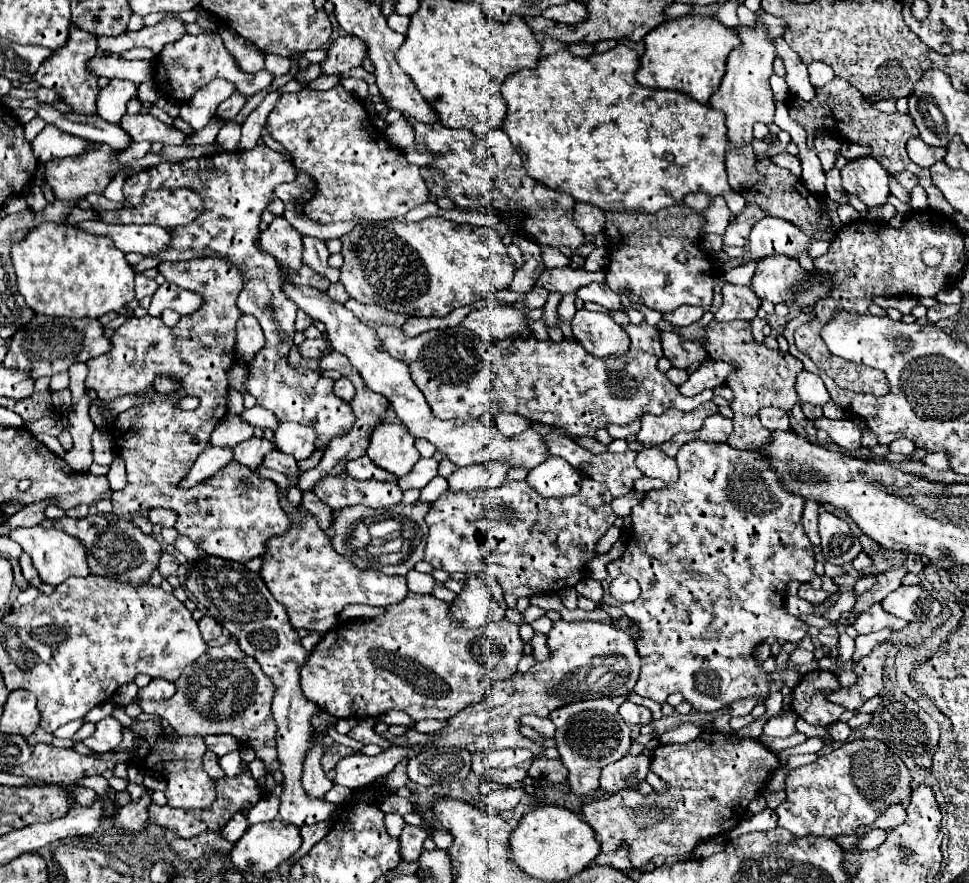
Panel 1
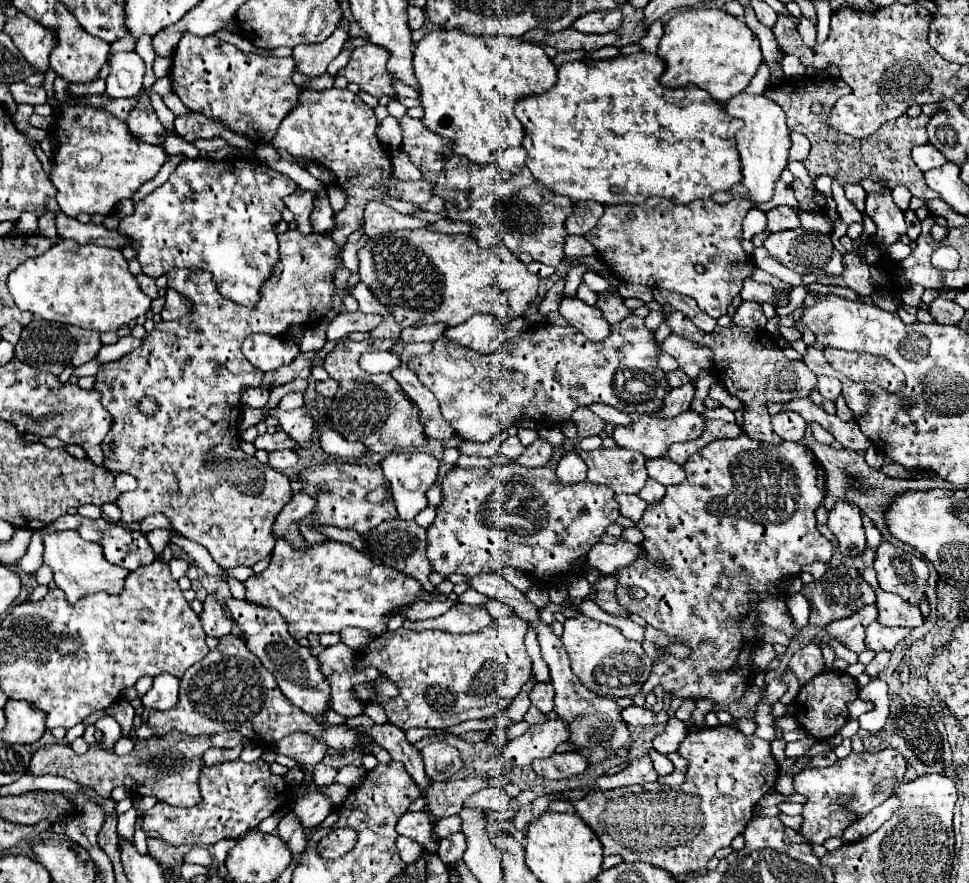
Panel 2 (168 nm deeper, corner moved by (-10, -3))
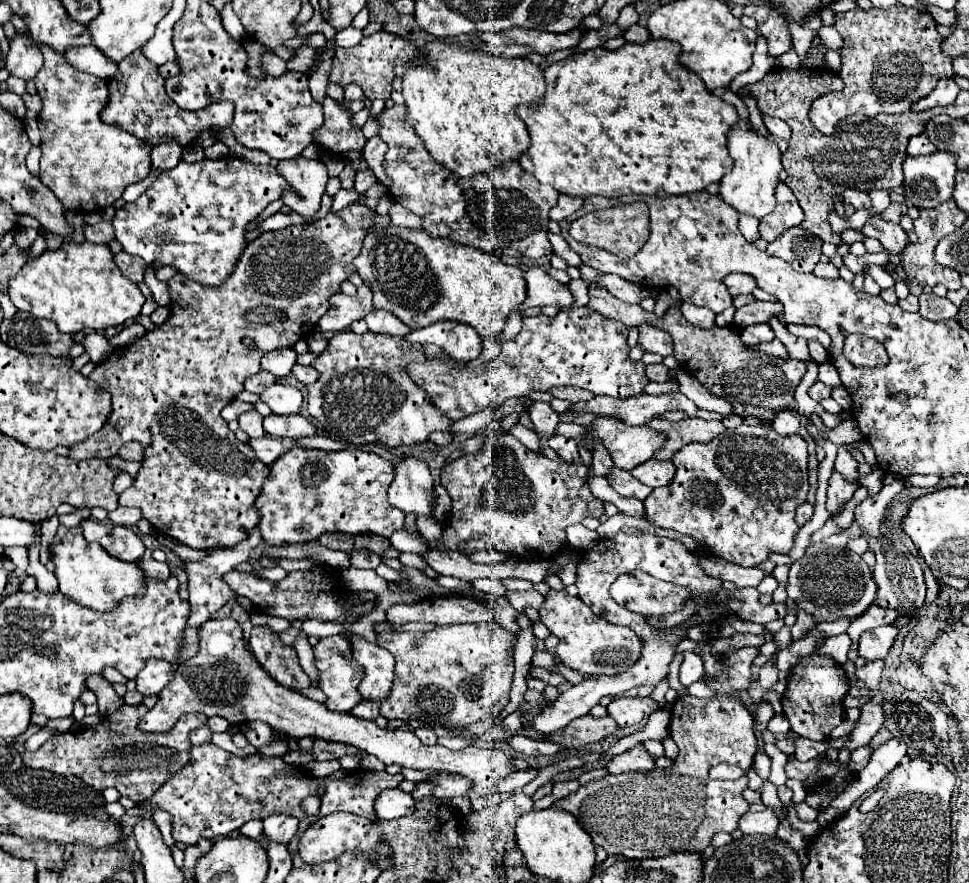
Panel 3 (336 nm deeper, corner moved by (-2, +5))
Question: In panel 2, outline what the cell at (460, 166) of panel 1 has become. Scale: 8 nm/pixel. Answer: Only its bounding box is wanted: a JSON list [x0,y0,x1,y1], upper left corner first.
[400,116,574,268]

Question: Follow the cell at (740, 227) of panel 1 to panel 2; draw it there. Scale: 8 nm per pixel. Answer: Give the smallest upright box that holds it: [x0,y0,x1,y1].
[752,206,800,246]

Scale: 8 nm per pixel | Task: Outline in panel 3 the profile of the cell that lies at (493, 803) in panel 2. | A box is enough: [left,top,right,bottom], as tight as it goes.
[426,774,470,798]

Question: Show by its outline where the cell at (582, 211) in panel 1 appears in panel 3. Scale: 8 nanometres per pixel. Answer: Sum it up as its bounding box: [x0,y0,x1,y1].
[550,194,582,222]

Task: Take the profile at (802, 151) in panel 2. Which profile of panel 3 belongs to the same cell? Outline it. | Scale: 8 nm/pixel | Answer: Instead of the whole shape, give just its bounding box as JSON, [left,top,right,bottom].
[764,114,790,140]

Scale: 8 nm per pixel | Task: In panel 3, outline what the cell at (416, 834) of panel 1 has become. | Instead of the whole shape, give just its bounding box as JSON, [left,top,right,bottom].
[374,788,414,820]

